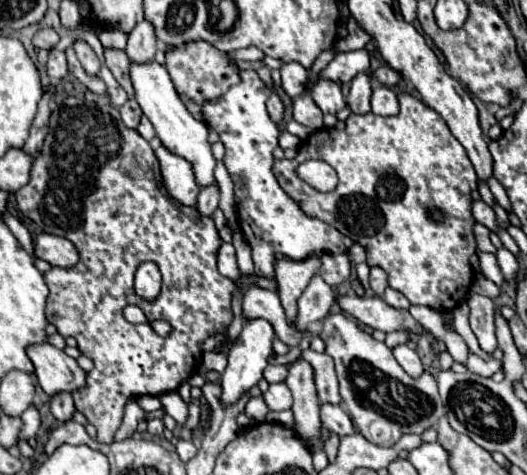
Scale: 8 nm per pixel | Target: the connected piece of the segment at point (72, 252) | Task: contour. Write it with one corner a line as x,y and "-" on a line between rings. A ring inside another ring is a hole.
42,232
36,238
36,256
50,262
52,266
60,266
60,268
72,268
78,262
78,250
76,246
62,236
56,234
46,234

